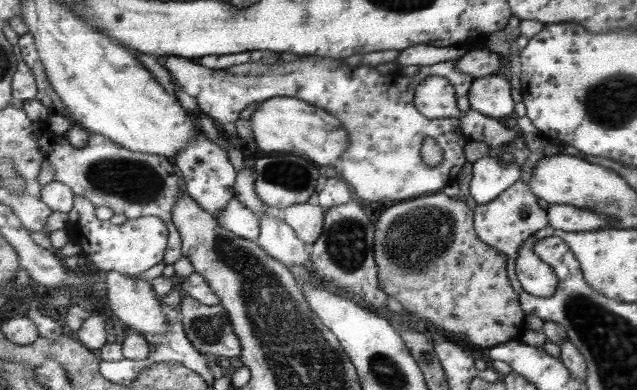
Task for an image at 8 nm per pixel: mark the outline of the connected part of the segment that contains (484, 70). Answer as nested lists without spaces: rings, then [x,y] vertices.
[[[476,48],[476,50],[470,50],[464,58],[460,58],[458,62],[458,70],[460,72],[466,72],[474,78],[484,78],[484,76],[496,76],[500,70],[502,70],[504,62],[502,58],[488,50],[488,48]]]

